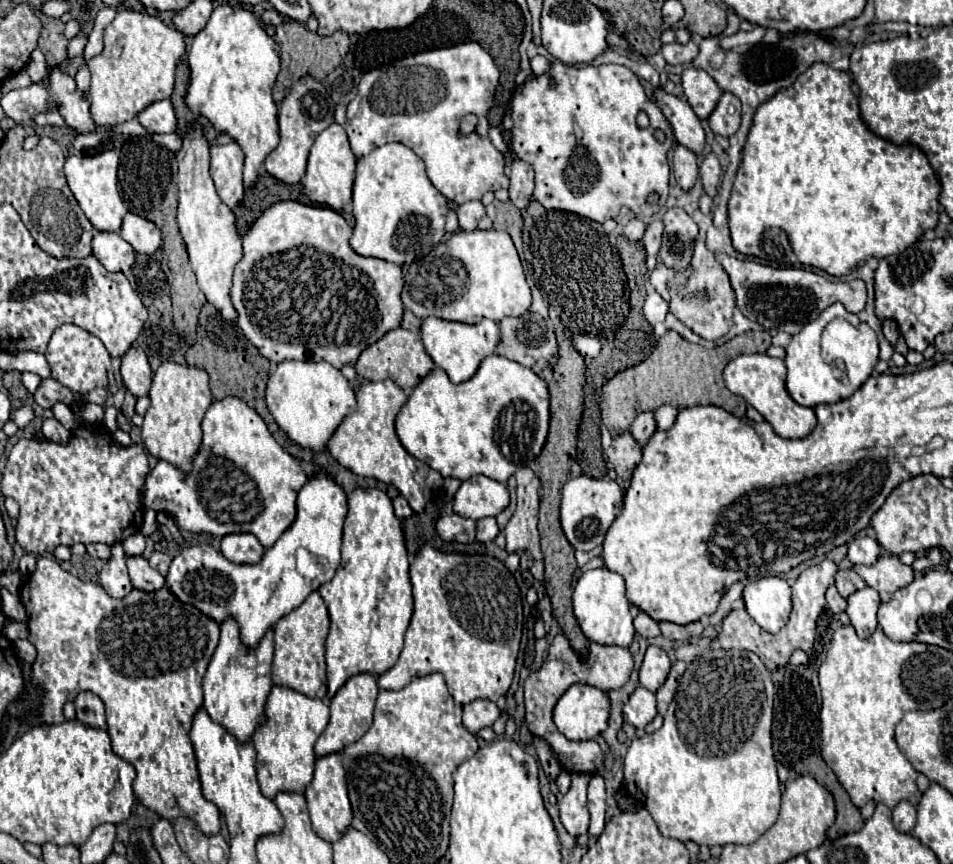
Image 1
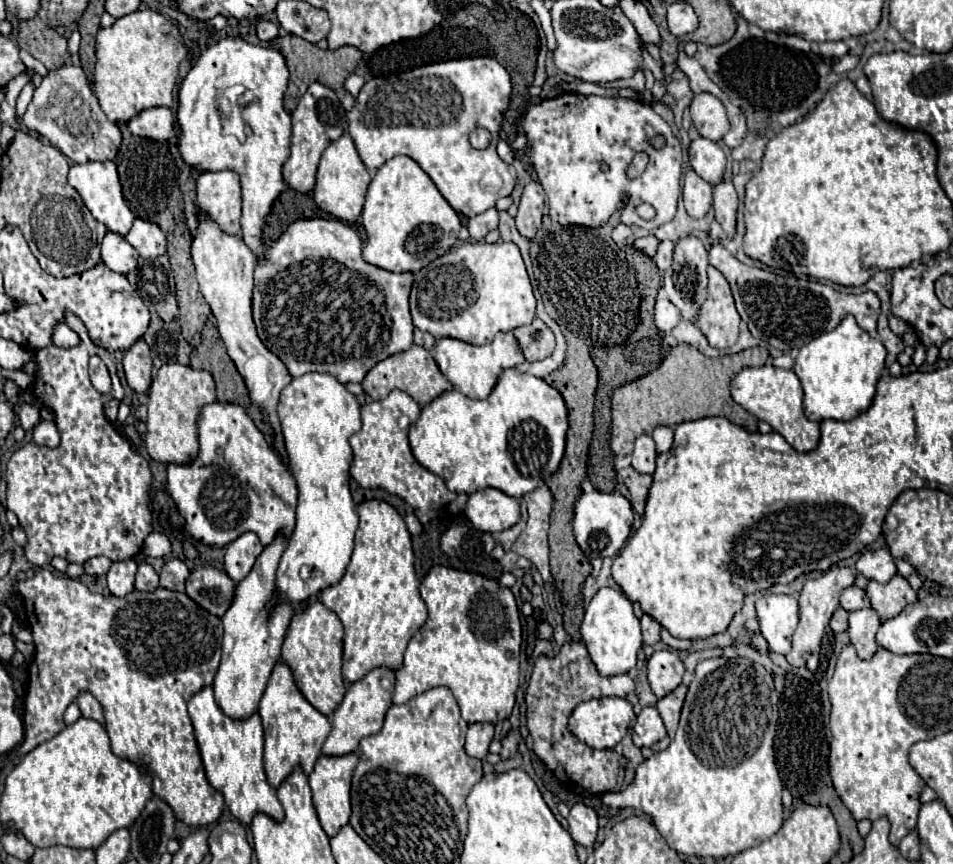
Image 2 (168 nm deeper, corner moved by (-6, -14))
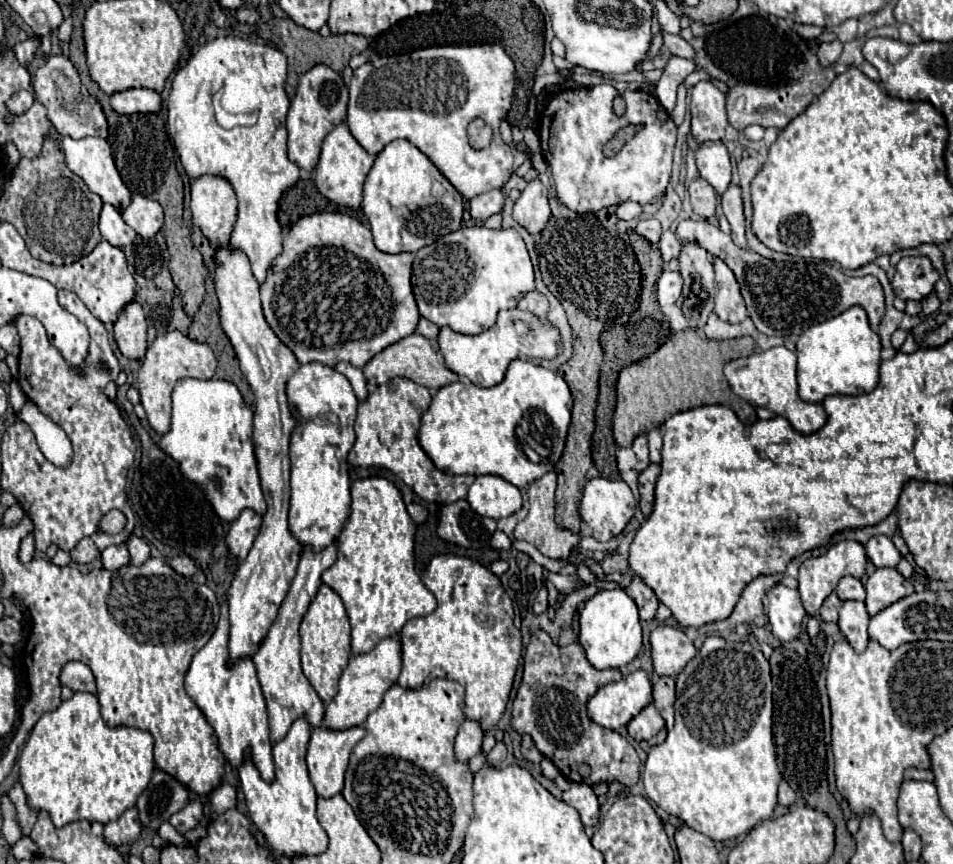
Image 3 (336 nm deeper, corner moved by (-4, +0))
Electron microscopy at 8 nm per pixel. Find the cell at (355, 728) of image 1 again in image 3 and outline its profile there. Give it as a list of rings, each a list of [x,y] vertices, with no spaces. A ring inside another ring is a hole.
[[[397,637],[383,639],[369,653],[353,655],[339,679],[339,693],[325,709],[323,725],[335,731],[359,727],[367,719],[367,715],[381,705],[385,691],[397,681],[399,673],[401,673],[401,643]]]

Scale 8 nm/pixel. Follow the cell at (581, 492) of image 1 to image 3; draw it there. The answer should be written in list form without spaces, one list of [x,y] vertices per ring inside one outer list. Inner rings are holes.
[[[595,477],[595,479],[585,483],[583,497],[579,501],[579,515],[581,515],[581,521],[591,529],[591,535],[597,541],[609,541],[625,529],[625,525],[635,515],[635,507],[637,507],[635,497],[633,497],[633,493],[625,481],[621,481],[621,479],[611,481],[611,479]]]

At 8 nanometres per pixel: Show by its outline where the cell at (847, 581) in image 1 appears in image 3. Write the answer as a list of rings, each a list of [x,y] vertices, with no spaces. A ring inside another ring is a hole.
[[[843,577],[839,581],[835,593],[839,595],[841,601],[847,601],[847,599],[859,599],[859,601],[863,601],[865,599],[865,587],[863,587],[861,579],[855,579],[855,577]]]

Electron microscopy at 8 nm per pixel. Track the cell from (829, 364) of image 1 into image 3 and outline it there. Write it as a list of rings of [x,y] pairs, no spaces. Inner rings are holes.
[[[849,307],[841,315],[817,323],[797,341],[799,397],[807,403],[823,403],[831,395],[863,395],[877,387],[881,363],[879,335],[869,327],[863,307]]]

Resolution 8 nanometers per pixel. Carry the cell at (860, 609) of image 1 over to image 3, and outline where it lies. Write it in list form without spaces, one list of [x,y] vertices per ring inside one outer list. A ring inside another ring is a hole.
[[[845,601],[839,609],[839,629],[857,653],[867,649],[869,619],[871,617],[869,617],[863,601]]]

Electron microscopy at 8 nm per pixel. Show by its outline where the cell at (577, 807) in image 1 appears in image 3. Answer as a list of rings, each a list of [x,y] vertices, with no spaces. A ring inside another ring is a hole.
[[[571,783],[571,789],[563,793],[563,801],[579,811],[585,827],[595,827],[599,821],[599,803],[593,789],[585,783]]]

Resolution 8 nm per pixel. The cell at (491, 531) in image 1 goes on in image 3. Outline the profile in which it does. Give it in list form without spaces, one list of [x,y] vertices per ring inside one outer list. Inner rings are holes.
[[[497,529],[493,533],[493,537],[491,537],[491,547],[499,549],[499,551],[507,551],[507,549],[511,549],[511,541],[509,541],[509,537],[503,531]]]

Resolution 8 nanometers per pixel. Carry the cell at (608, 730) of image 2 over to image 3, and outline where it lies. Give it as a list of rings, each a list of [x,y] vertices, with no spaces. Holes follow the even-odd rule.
[[[635,671],[621,681],[603,685],[587,703],[591,721],[607,729],[627,725],[647,703],[651,703],[651,681],[645,671]]]

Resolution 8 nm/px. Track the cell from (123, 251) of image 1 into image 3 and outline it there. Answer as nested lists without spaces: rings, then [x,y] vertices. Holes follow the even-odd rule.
[[[103,205],[99,229],[101,229],[101,237],[119,249],[131,245],[133,239],[137,237],[137,233],[121,219],[119,209],[113,209],[113,205]]]

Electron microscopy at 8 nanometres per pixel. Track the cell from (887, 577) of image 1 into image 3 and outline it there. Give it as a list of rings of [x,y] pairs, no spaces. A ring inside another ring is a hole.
[[[877,569],[865,583],[867,589],[867,611],[869,615],[877,615],[885,607],[893,605],[905,595],[911,595],[913,583],[905,579],[897,569]]]

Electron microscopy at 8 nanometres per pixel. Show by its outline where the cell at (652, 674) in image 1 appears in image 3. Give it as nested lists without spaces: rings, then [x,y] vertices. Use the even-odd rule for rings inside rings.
[[[657,627],[651,631],[651,661],[657,675],[677,677],[681,669],[695,657],[693,641],[673,627]]]

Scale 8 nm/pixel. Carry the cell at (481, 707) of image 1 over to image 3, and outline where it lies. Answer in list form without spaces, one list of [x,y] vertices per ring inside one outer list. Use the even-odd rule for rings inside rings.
[[[465,719],[463,725],[459,727],[457,739],[455,739],[455,753],[459,761],[469,761],[473,755],[481,751],[483,743],[483,729],[477,721]]]

